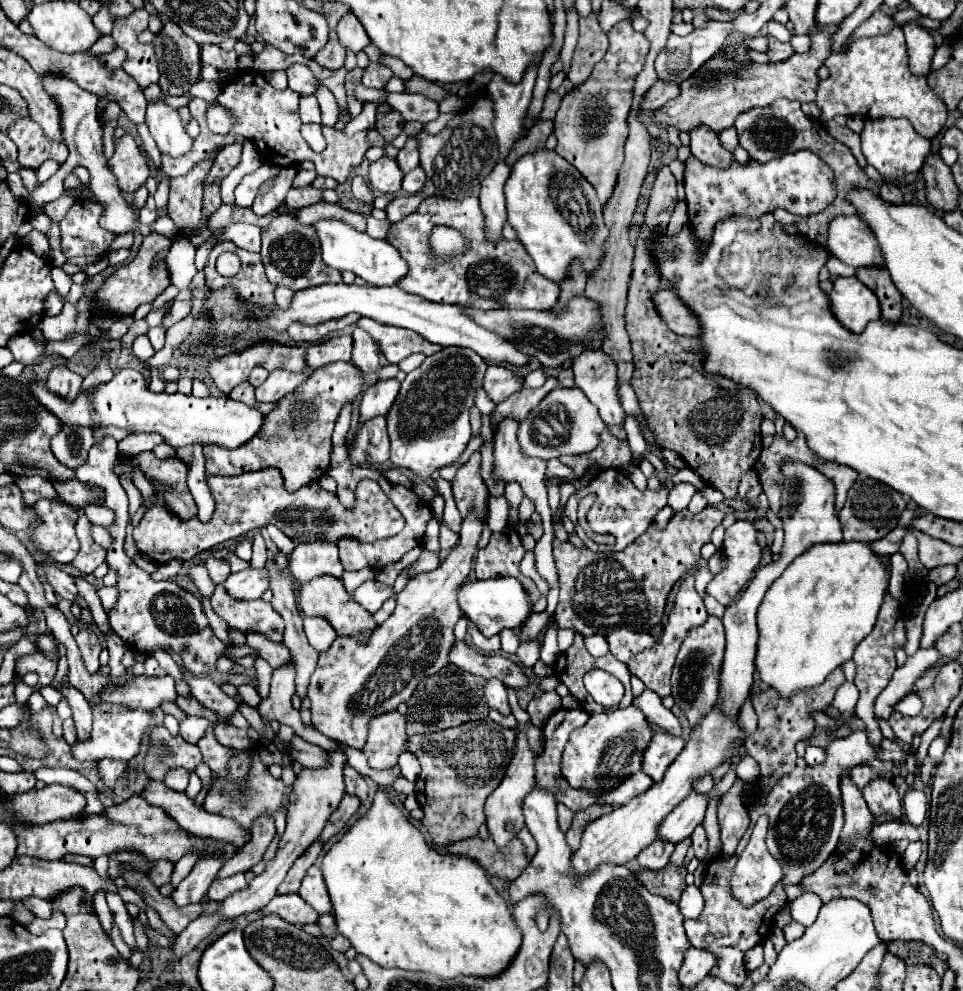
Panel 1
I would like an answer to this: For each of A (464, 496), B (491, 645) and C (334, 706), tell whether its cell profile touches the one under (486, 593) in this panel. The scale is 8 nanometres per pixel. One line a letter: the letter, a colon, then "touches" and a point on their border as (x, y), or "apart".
A: apart
B: touches (481, 632)
C: touches (457, 597)

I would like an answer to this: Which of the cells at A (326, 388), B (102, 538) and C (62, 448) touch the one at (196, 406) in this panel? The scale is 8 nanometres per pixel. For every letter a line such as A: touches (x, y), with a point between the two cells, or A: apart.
A: touches (242, 444)
B: apart
C: touches (76, 424)

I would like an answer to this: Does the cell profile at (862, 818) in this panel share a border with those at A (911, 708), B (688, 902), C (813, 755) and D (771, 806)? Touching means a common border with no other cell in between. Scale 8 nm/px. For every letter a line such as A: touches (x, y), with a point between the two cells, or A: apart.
A: apart
B: apart
C: apart
D: touches (841, 803)

